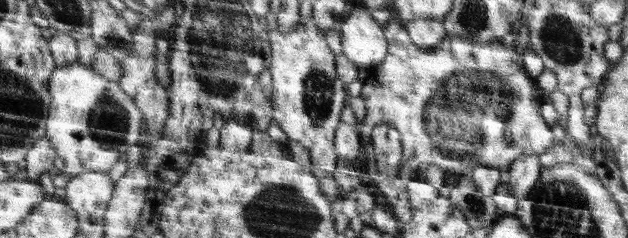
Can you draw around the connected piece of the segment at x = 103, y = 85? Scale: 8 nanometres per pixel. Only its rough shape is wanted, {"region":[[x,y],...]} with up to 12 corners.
{"region":[[77,62],[57,68],[48,139],[64,173],[109,174],[141,109]]}

